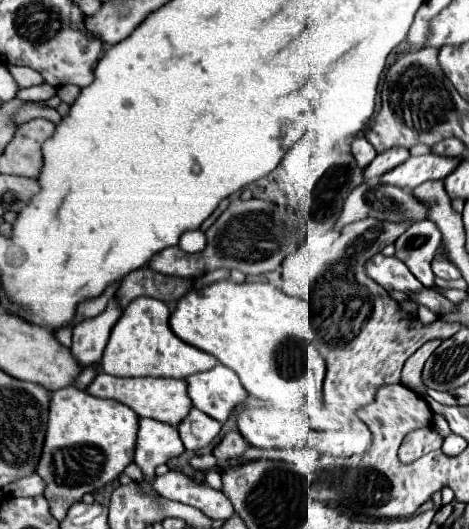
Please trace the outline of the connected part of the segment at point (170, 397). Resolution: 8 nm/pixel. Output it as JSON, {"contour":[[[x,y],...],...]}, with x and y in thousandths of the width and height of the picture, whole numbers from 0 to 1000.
{"contour":[[[209,703],[183,741],[205,752],[252,756],[281,771],[299,790],[328,790],[362,805],[380,805],[409,771],[409,756],[397,745],[397,722],[375,715],[247,715],[226,703]]]}

